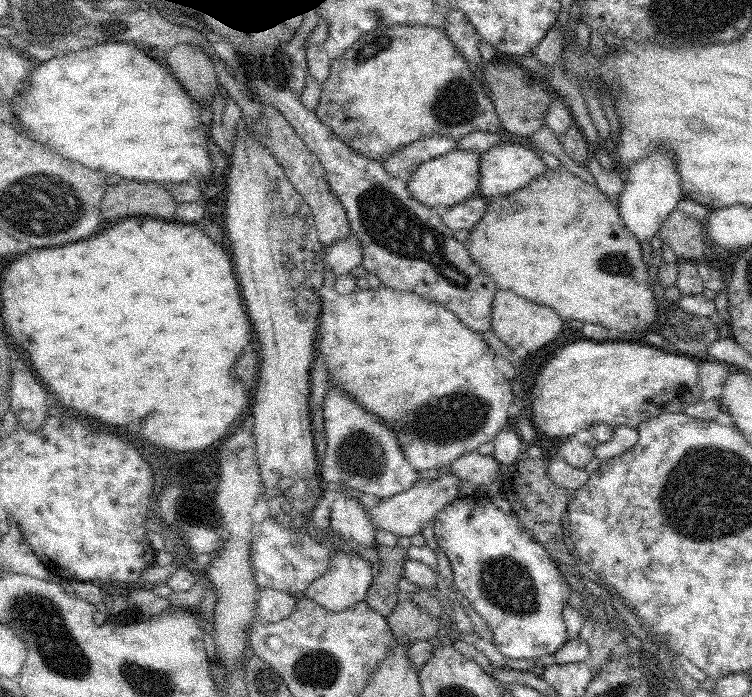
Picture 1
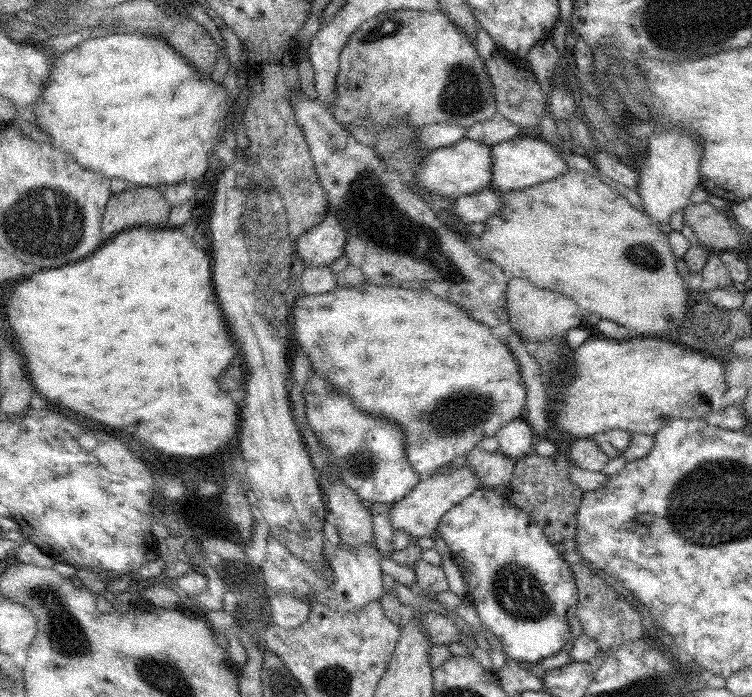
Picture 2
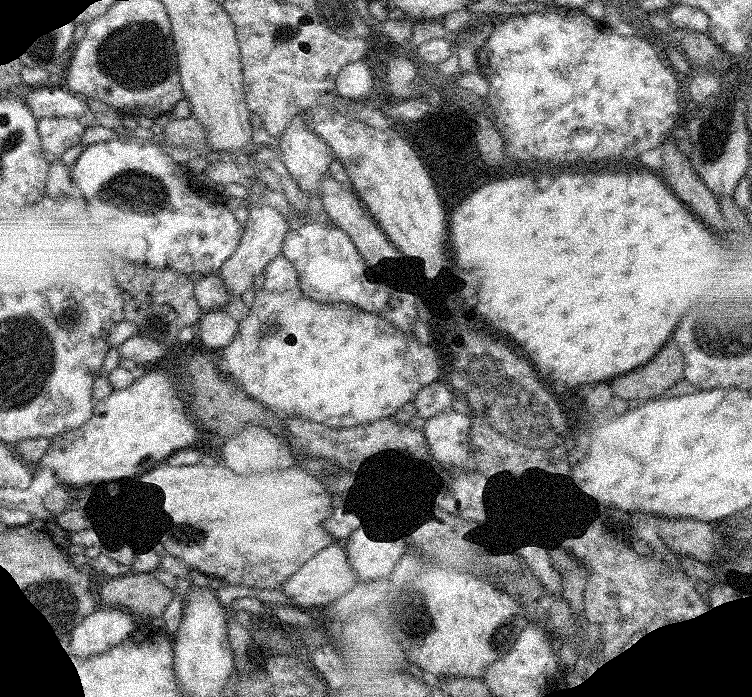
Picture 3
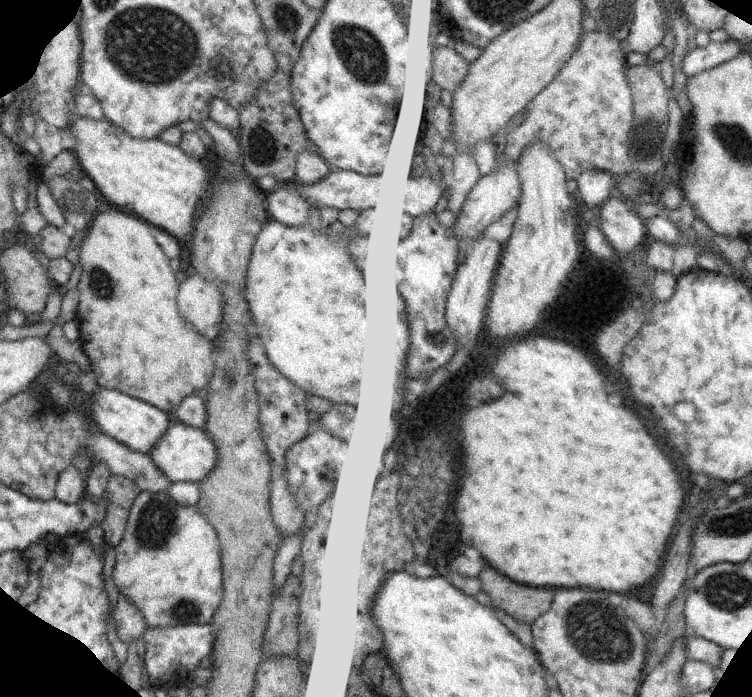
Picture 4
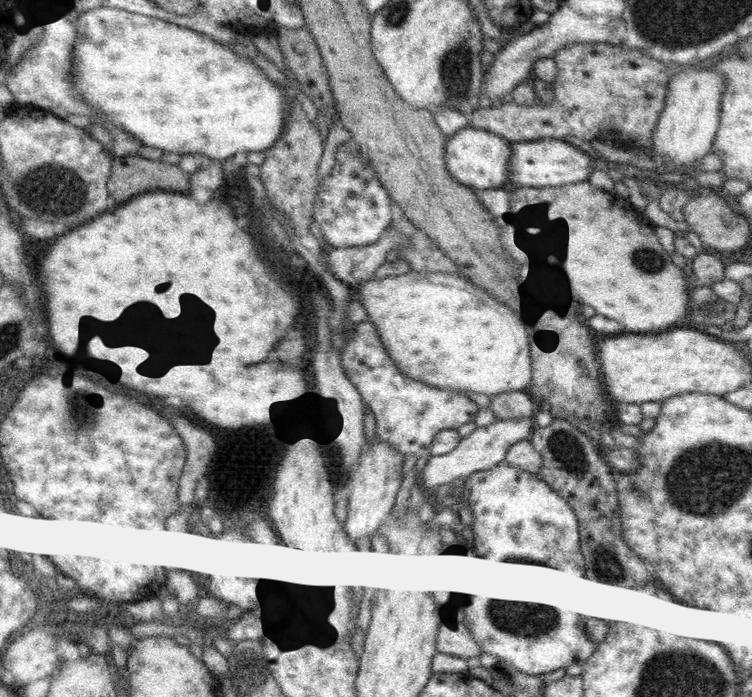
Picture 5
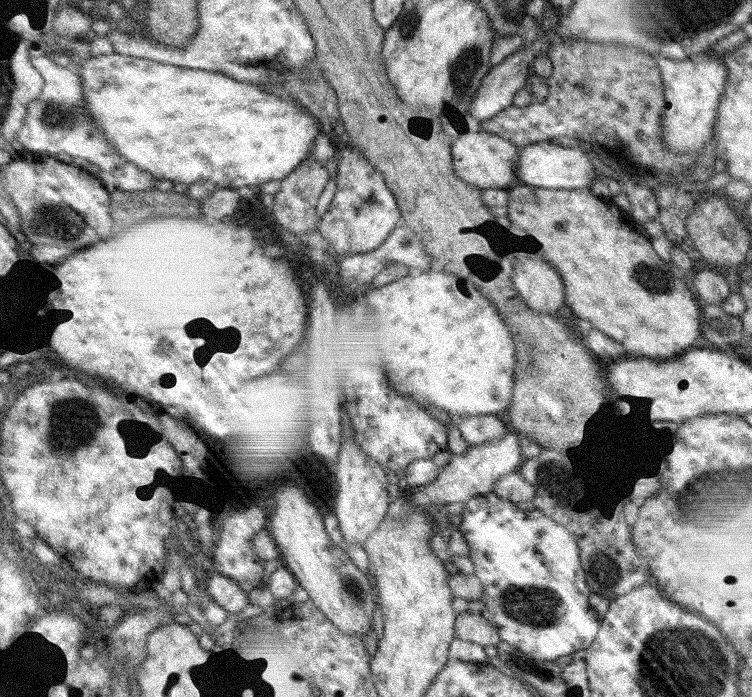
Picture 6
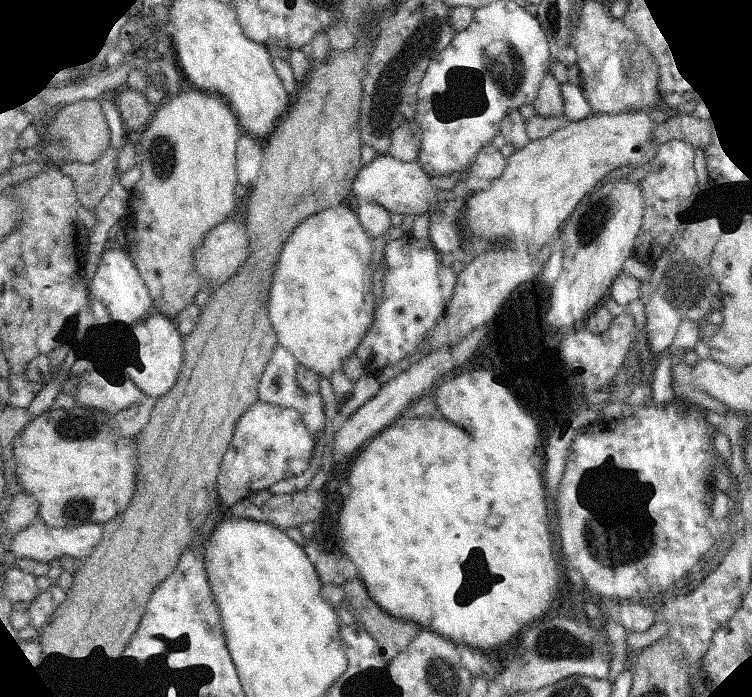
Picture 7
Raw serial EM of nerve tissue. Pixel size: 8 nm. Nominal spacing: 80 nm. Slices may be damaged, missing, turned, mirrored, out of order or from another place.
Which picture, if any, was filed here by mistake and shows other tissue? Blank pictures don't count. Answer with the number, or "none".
none

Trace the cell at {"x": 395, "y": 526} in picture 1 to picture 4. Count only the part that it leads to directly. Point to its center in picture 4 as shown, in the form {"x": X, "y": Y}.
{"x": 344, "y": 189}

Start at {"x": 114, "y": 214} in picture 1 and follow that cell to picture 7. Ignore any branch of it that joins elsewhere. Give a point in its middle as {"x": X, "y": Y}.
{"x": 392, "y": 634}

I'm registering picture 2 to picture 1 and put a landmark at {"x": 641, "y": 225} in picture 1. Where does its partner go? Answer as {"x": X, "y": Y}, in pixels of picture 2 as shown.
{"x": 660, "y": 217}

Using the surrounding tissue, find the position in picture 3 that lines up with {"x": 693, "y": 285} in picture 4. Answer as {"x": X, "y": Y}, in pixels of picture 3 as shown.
{"x": 488, "y": 57}

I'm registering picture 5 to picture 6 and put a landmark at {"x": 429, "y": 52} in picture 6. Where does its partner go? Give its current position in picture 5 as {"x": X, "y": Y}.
{"x": 422, "y": 37}

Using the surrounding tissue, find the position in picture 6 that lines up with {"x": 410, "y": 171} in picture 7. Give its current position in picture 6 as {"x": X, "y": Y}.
{"x": 494, "y": 481}

